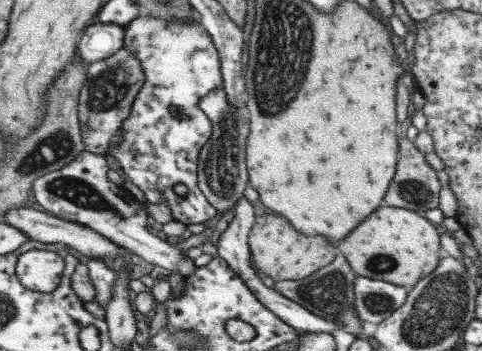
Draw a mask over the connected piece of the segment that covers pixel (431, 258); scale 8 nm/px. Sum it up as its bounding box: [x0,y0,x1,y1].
[340,207,441,286]

